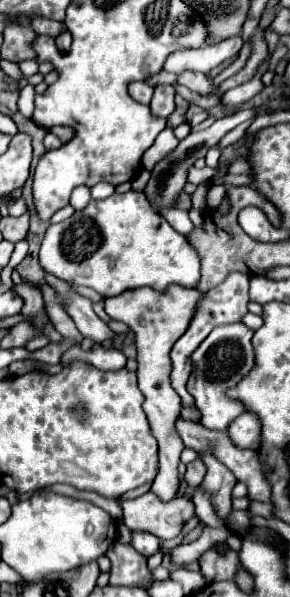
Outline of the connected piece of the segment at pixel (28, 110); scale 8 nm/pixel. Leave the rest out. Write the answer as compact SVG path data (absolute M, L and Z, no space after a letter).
M27 85L27 87L21 89L17 105L19 105L19 113L23 117L29 119L33 115L33 109L35 109L35 87L33 85Z

